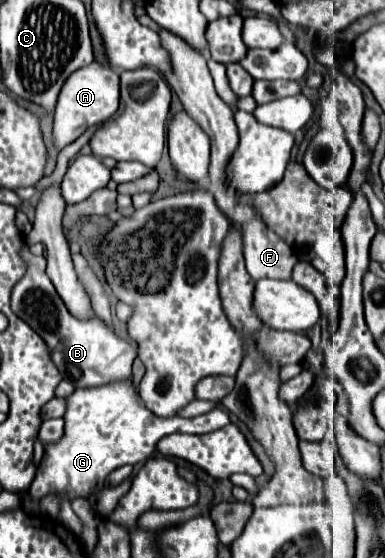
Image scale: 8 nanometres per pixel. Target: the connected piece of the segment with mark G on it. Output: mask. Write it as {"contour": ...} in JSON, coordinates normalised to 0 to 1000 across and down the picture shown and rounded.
{"contour":[[[343,674],[327,681],[301,681],[244,695],[203,695],[187,710],[171,713],[171,720],[166,713],[140,711],[104,738],[109,753],[166,744],[171,767],[166,767],[166,785],[151,796],[119,799],[109,835],[73,878],[83,896],[104,896],[130,882],[156,882],[171,892],[234,889],[239,882],[265,878],[270,860],[291,842],[322,832],[379,828],[400,814],[405,796],[421,781],[447,774],[535,778],[597,760],[597,742],[582,731],[556,731],[551,738],[509,749],[473,749],[473,746],[442,753],[405,749],[374,728]]]}

